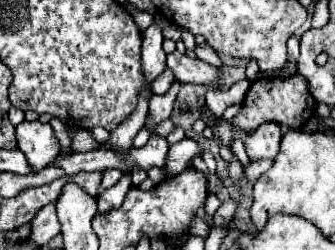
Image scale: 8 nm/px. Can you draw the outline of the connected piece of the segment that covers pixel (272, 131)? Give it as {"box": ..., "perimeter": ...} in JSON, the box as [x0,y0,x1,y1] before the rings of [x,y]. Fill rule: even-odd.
{"box":[233,122,283,160],"perimeter":[[[267,122],[267,124],[261,124],[255,134],[237,133],[233,138],[233,142],[237,139],[245,142],[247,154],[253,160],[261,160],[261,158],[273,160],[279,152],[281,136],[283,136],[281,126],[277,122]]]}

